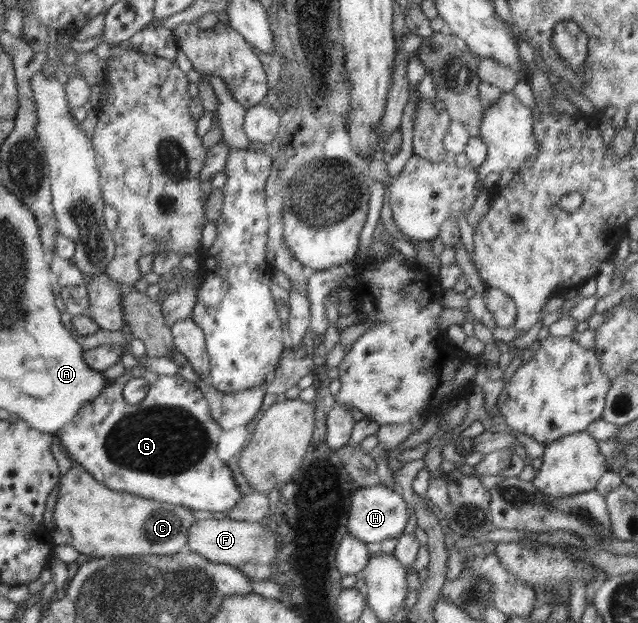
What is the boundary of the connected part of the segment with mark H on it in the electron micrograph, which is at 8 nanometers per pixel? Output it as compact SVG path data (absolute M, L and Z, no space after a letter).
M381 484L371 488L360 488L352 496L352 508L348 518L348 534L366 544L398 538L404 534L408 512L403 496Z

